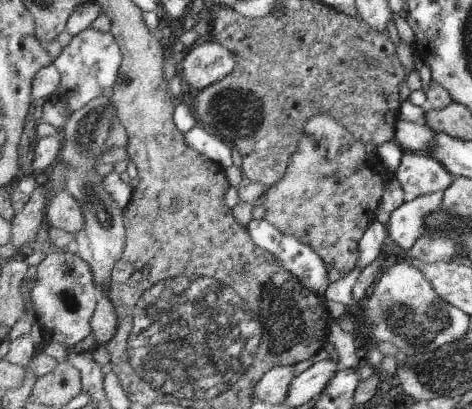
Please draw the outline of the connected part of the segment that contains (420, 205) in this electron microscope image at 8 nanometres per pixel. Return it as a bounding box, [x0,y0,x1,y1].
[386,192,444,250]

